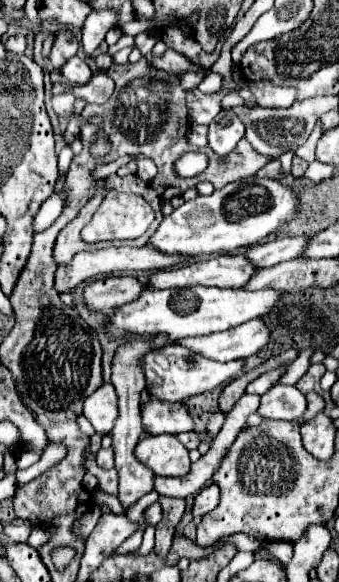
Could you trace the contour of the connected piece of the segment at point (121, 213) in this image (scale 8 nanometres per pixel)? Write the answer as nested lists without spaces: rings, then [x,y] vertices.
[[[111,190],[107,192],[99,212],[95,212],[91,222],[83,228],[81,236],[87,244],[139,238],[151,226],[153,218],[155,212],[141,196]]]

